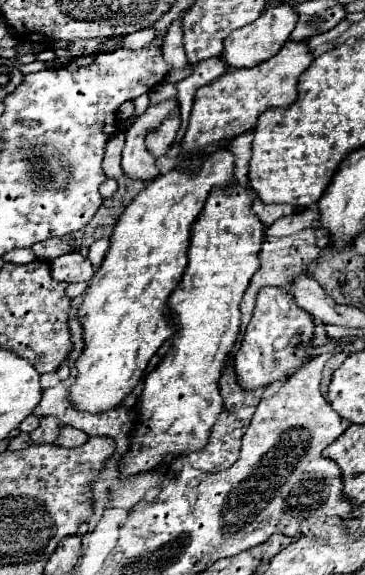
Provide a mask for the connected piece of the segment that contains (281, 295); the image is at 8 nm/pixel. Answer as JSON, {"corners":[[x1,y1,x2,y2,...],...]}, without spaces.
{"corners":[[263,287,257,295,253,317,247,325,241,347,235,353,235,375,239,385,247,391,255,391,299,371,309,361,309,353,313,349,313,329,313,317,295,305,295,299,287,289]]}

